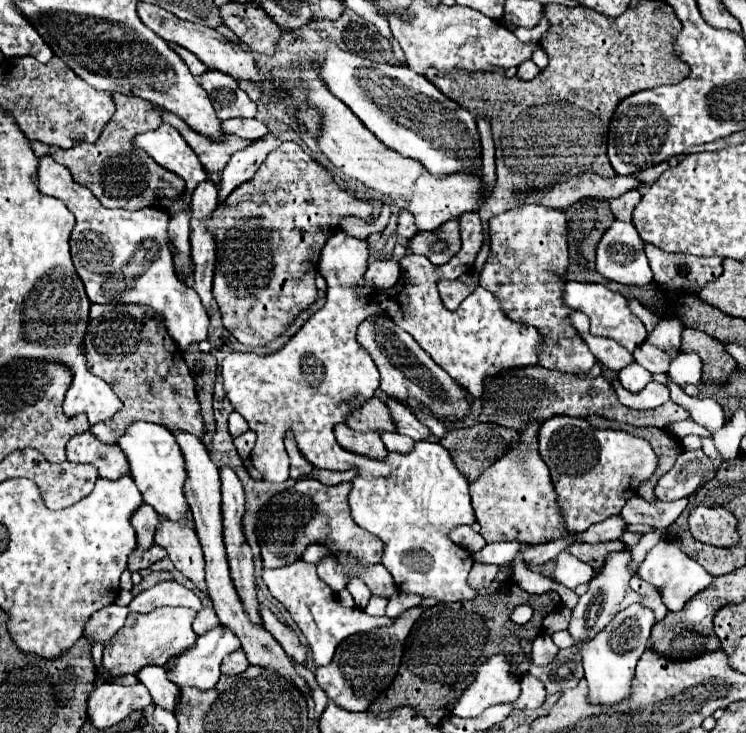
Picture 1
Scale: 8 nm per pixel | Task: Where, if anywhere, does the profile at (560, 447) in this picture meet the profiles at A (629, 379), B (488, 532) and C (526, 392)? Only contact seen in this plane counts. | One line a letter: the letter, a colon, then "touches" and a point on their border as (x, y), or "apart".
A: apart
B: touches (550, 480)
C: touches (563, 415)

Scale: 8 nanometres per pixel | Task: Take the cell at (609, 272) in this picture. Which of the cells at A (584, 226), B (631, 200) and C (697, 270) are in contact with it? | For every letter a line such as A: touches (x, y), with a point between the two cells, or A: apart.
A: touches (595, 252)
B: touches (621, 220)
C: touches (647, 261)

